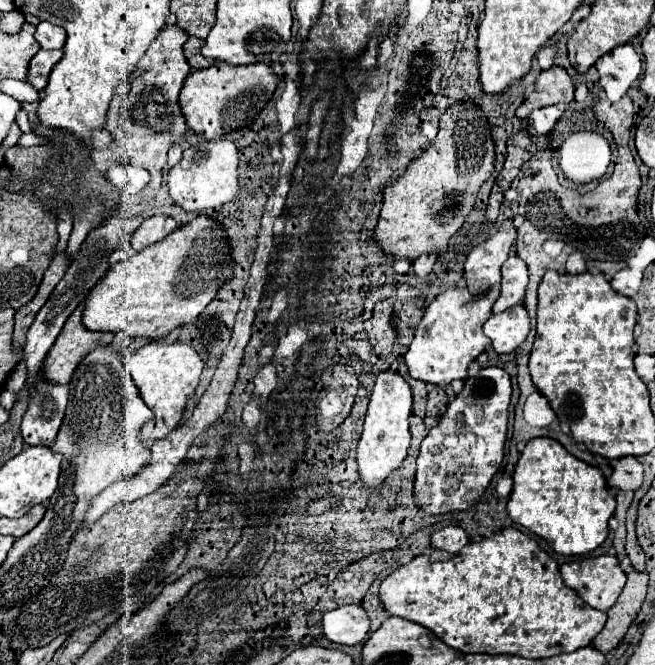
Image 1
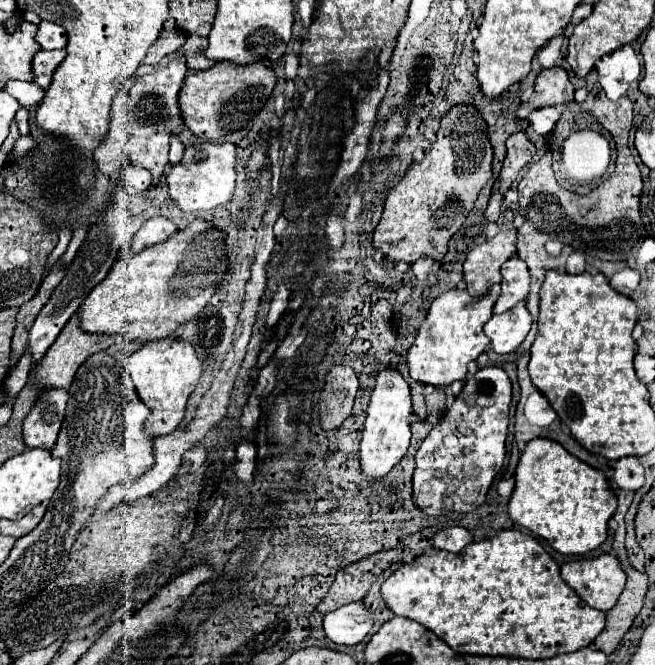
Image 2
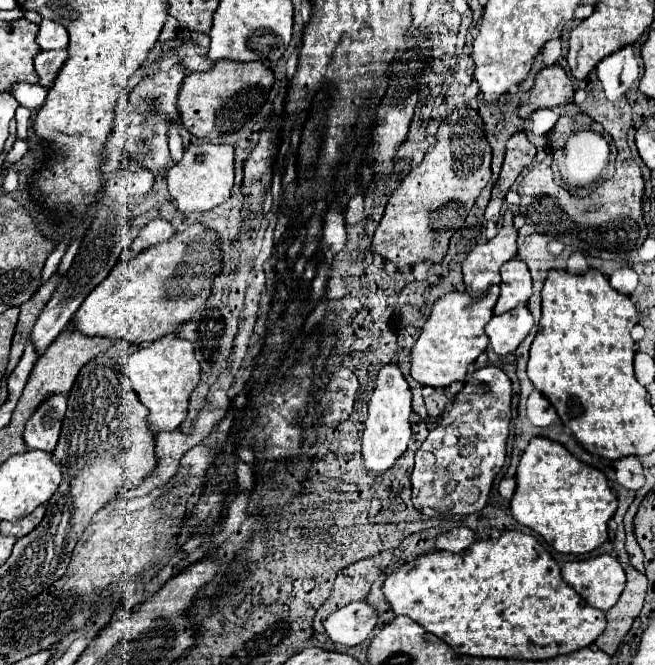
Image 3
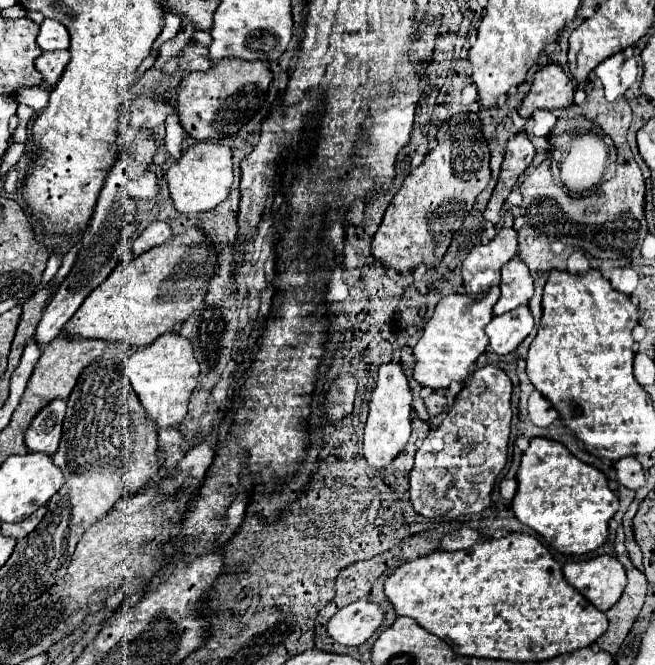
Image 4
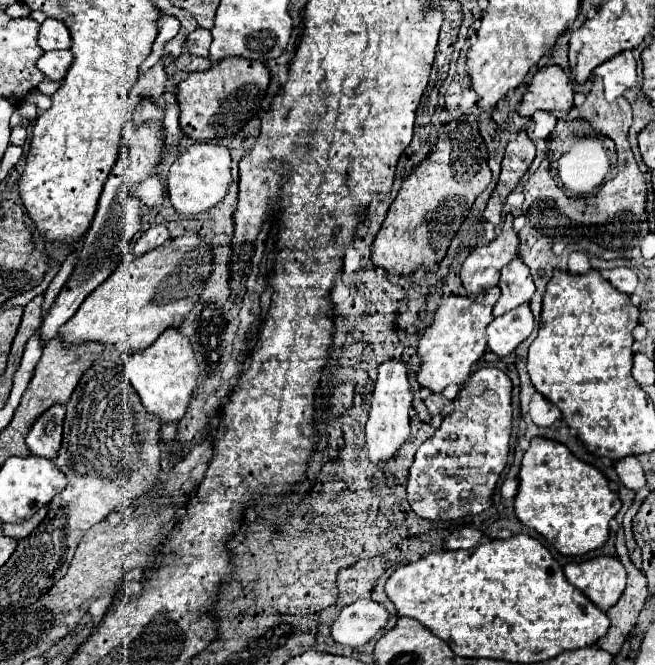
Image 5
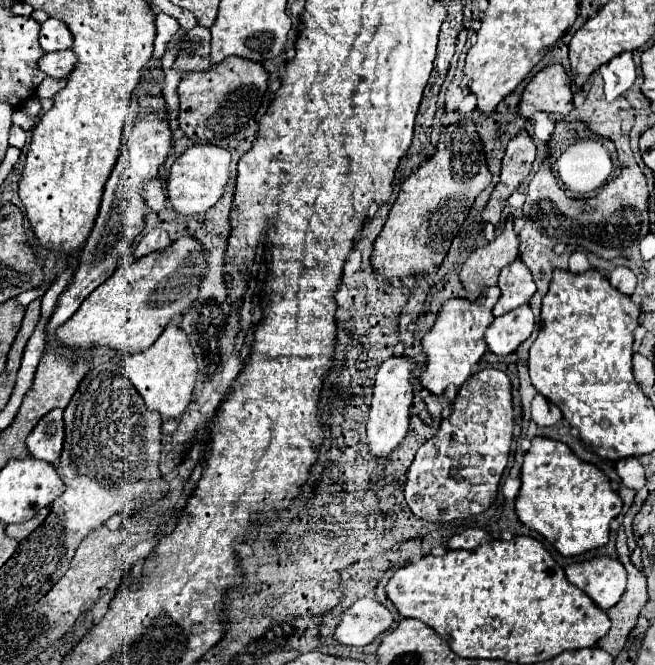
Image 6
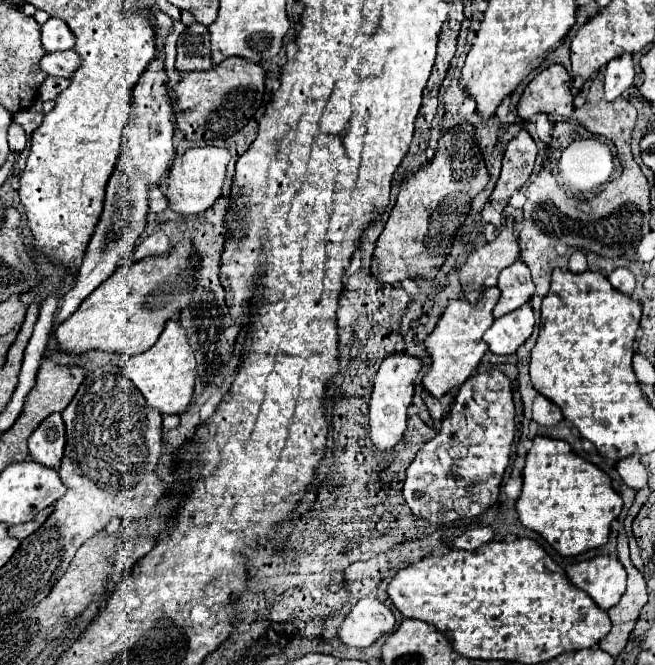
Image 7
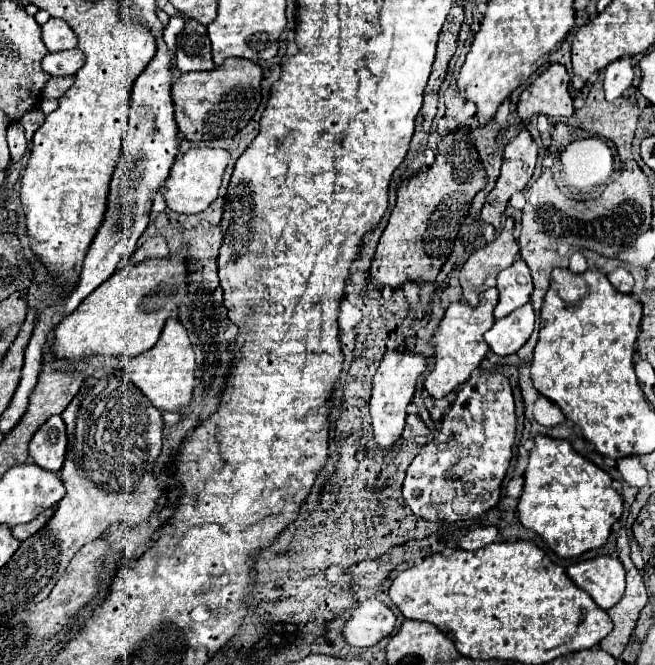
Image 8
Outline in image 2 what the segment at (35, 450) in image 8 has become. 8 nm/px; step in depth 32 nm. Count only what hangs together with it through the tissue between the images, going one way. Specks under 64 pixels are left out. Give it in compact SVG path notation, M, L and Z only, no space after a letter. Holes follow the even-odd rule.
M46 390L40 394L32 412L24 420L24 442L28 448L52 450L64 420L66 400L66 390Z

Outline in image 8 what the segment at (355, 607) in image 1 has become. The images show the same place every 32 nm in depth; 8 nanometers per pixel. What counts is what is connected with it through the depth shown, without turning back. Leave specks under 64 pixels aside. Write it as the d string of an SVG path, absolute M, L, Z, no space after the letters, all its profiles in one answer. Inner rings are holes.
M368 598L354 608L352 618L346 622L344 638L350 646L370 648L380 640L388 638L394 632L396 616L394 612L380 600Z

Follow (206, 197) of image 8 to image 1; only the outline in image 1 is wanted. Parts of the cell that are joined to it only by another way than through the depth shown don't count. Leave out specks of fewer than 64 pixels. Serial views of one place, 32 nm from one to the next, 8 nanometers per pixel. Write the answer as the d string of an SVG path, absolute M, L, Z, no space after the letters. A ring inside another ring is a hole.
M230 140L186 148L182 160L168 172L168 188L172 200L186 212L206 212L234 200L238 194L238 148Z

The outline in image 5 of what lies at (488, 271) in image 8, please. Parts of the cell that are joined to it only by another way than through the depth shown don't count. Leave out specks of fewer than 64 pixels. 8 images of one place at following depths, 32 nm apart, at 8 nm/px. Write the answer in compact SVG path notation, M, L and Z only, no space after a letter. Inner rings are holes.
M510 218L506 220L502 232L482 248L474 248L464 260L460 270L460 280L468 296L476 298L484 290L498 284L500 270L518 256L518 236L512 230Z

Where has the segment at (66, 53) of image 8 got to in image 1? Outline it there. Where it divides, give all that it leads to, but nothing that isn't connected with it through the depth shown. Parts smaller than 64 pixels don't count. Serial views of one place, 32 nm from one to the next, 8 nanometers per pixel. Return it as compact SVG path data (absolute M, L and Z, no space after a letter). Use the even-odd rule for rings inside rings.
M40 50L30 62L28 82L36 90L44 90L48 84L48 76L50 76L52 68L62 60L62 56L64 56L64 50Z

